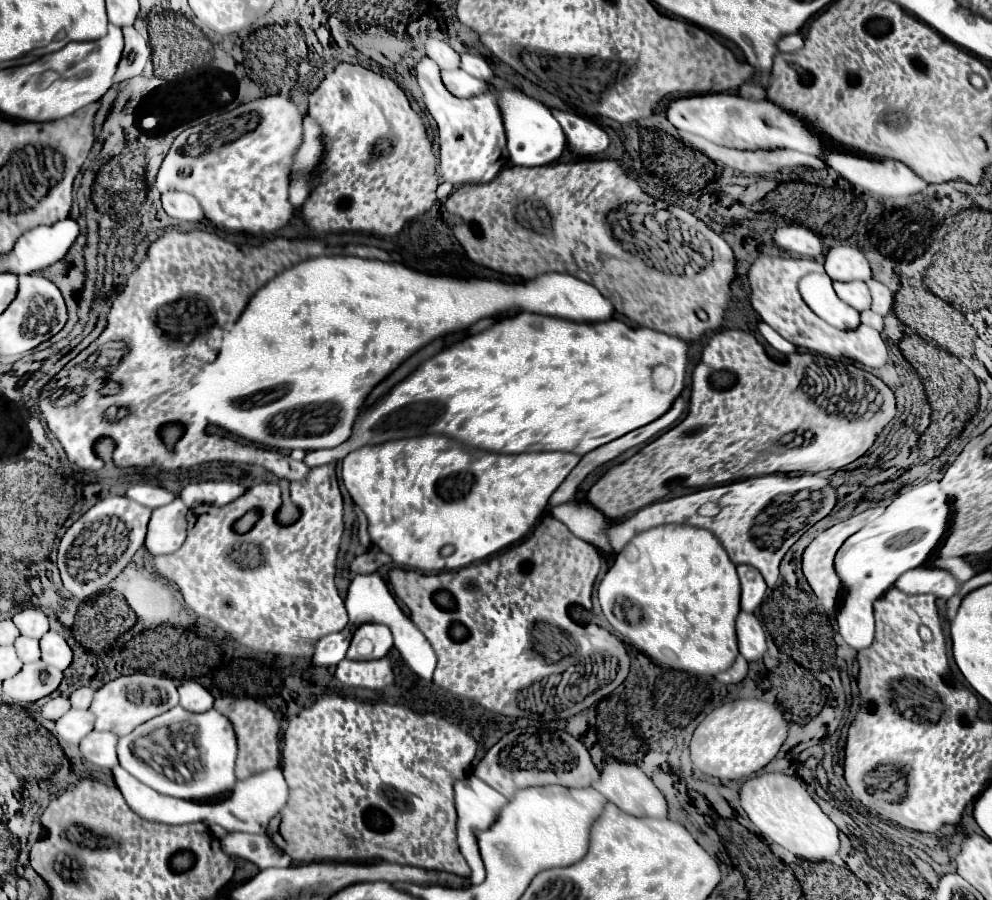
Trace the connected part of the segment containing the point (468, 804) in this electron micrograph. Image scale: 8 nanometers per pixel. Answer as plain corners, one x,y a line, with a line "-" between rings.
469,775
465,779
459,779
455,783
455,807
457,807
457,843
461,847
463,857
469,861
471,867
471,883
481,883
485,879
485,867
479,855
479,847
477,847
477,837
475,831
477,829
489,829
493,825
493,821
497,819
497,815
501,813
501,809
505,807
507,797
503,797
499,791
495,791
493,787
489,787
485,781
481,781
475,775

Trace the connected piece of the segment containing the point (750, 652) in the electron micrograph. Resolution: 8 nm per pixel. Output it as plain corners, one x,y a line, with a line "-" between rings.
745,611
739,613
737,639
739,639
739,653
747,661
757,661
767,651
767,637
763,625
753,613
745,613

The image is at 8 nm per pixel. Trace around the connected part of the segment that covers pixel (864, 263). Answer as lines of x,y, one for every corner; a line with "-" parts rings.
851,245
833,247
825,257
825,271
833,281
869,281
871,269
865,255

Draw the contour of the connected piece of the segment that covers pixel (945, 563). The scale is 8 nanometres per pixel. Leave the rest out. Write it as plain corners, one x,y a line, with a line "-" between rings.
933,557
931,563
935,567
941,567
941,569
947,569
949,573
953,573
961,583
971,579
975,575
973,567
963,559
963,557

